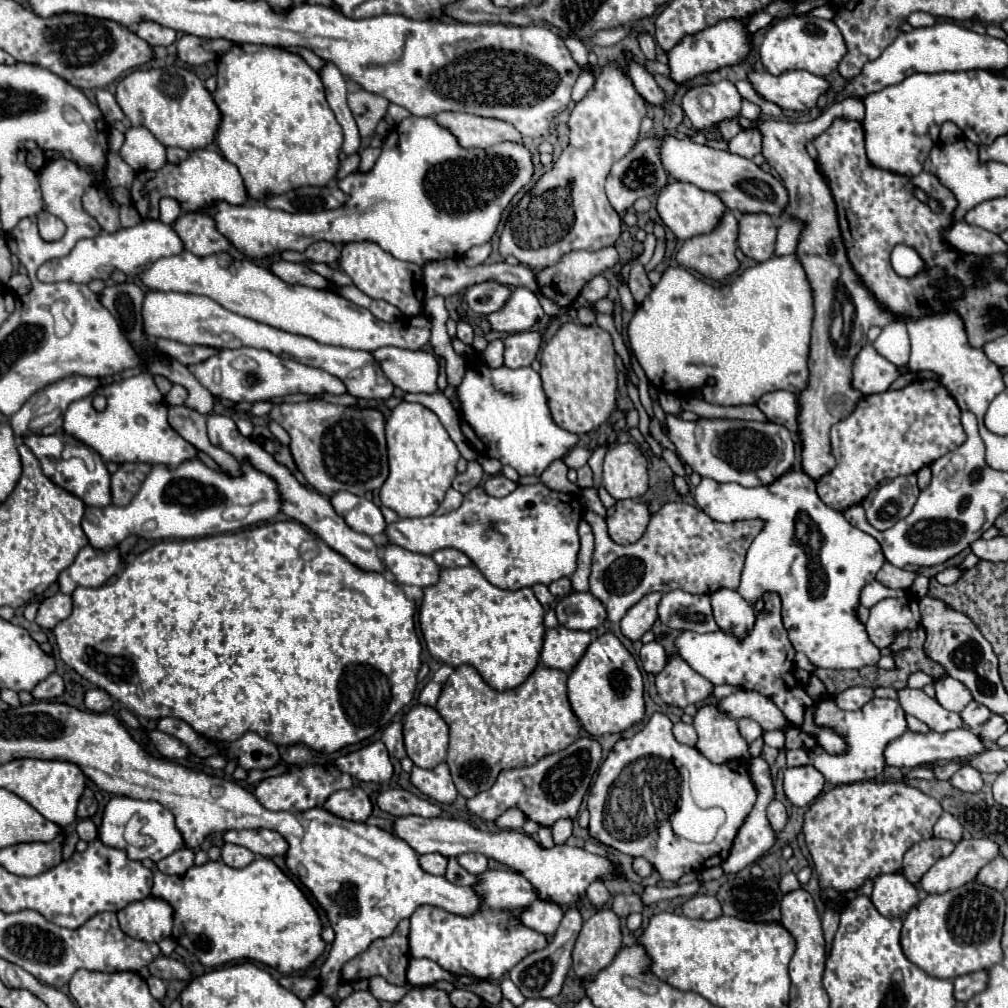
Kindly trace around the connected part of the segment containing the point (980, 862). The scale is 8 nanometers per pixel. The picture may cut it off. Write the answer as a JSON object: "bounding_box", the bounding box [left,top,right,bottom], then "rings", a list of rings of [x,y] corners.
{"bounding_box":[917,840,999,894],"rings":[[[961,840],[951,856],[939,858],[927,874],[917,882],[917,888],[927,894],[943,894],[975,880],[977,872],[999,856],[999,848],[991,840]]]}

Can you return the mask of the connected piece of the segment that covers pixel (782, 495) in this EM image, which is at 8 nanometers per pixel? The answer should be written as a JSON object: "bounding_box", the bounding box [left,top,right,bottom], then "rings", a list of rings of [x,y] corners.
{"bounding_box":[695,470,885,668],"rings":[[[789,470],[777,478],[773,484],[745,488],[735,482],[721,484],[711,478],[701,478],[701,484],[695,488],[697,506],[717,522],[735,522],[735,520],[753,520],[759,518],[765,522],[763,530],[751,542],[745,568],[741,574],[741,586],[737,592],[753,606],[763,594],[775,592],[781,598],[781,618],[787,628],[789,640],[797,652],[803,652],[815,668],[863,668],[877,666],[881,652],[867,638],[865,626],[857,618],[859,594],[867,582],[875,578],[879,568],[885,564],[883,550],[875,538],[855,530],[841,512],[831,510],[821,502],[815,492],[815,482],[801,470]]]}

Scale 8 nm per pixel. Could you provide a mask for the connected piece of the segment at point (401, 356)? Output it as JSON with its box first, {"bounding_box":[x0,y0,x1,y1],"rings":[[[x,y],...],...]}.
{"bounding_box":[371,346,437,392],"rings":[[[395,346],[377,348],[371,352],[381,364],[383,374],[403,392],[437,392],[437,358],[423,350],[403,350]]]}

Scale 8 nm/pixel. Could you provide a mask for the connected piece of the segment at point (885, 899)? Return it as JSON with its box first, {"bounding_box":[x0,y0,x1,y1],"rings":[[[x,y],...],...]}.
{"bounding_box":[871,872,919,918],"rings":[[[899,872],[881,874],[875,878],[871,900],[883,916],[903,918],[919,902],[919,890]]]}

